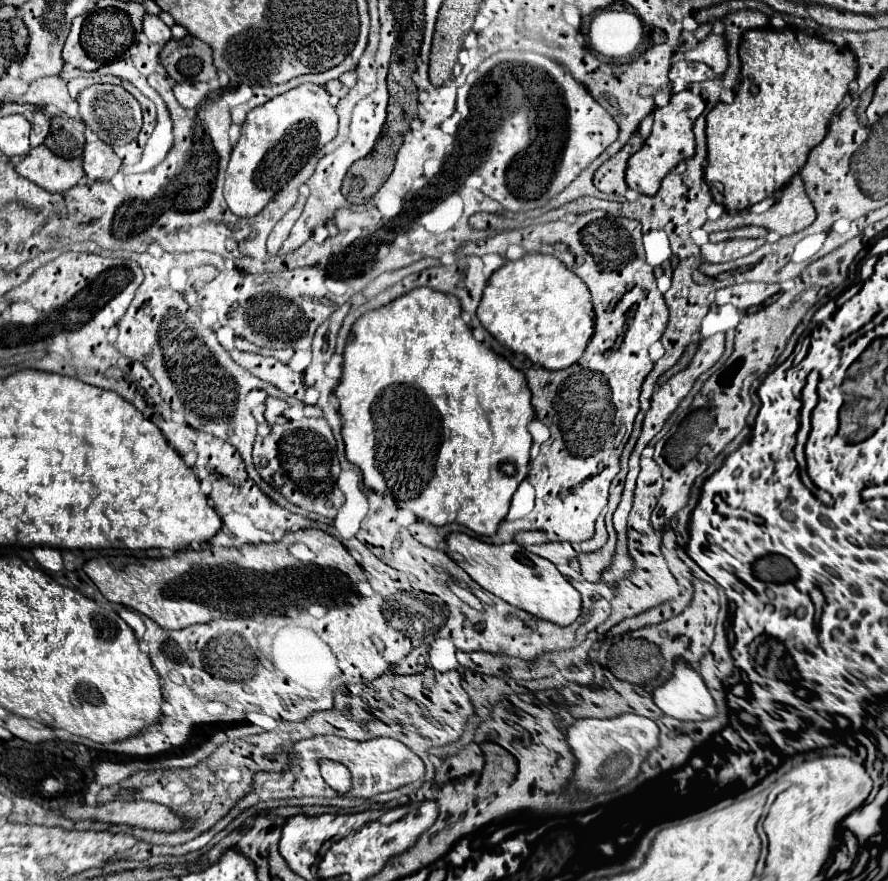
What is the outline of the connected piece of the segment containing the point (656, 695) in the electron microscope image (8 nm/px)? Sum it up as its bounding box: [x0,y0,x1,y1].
[653,659,717,721]

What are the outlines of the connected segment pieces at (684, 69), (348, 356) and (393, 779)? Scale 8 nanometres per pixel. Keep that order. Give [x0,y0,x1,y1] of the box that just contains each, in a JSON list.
[[669,61,709,83],[335,287,535,535],[293,735,425,797]]

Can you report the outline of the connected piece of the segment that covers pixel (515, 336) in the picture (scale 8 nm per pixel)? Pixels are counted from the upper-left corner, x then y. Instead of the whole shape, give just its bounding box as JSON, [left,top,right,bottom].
[477,253,593,369]

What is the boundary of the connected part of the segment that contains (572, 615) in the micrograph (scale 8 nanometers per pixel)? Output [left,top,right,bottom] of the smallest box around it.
[447,533,581,625]

